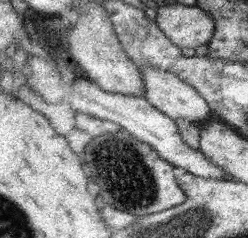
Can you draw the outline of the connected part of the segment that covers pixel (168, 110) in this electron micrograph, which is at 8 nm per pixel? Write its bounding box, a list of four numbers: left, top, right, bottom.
[139,66,211,127]

